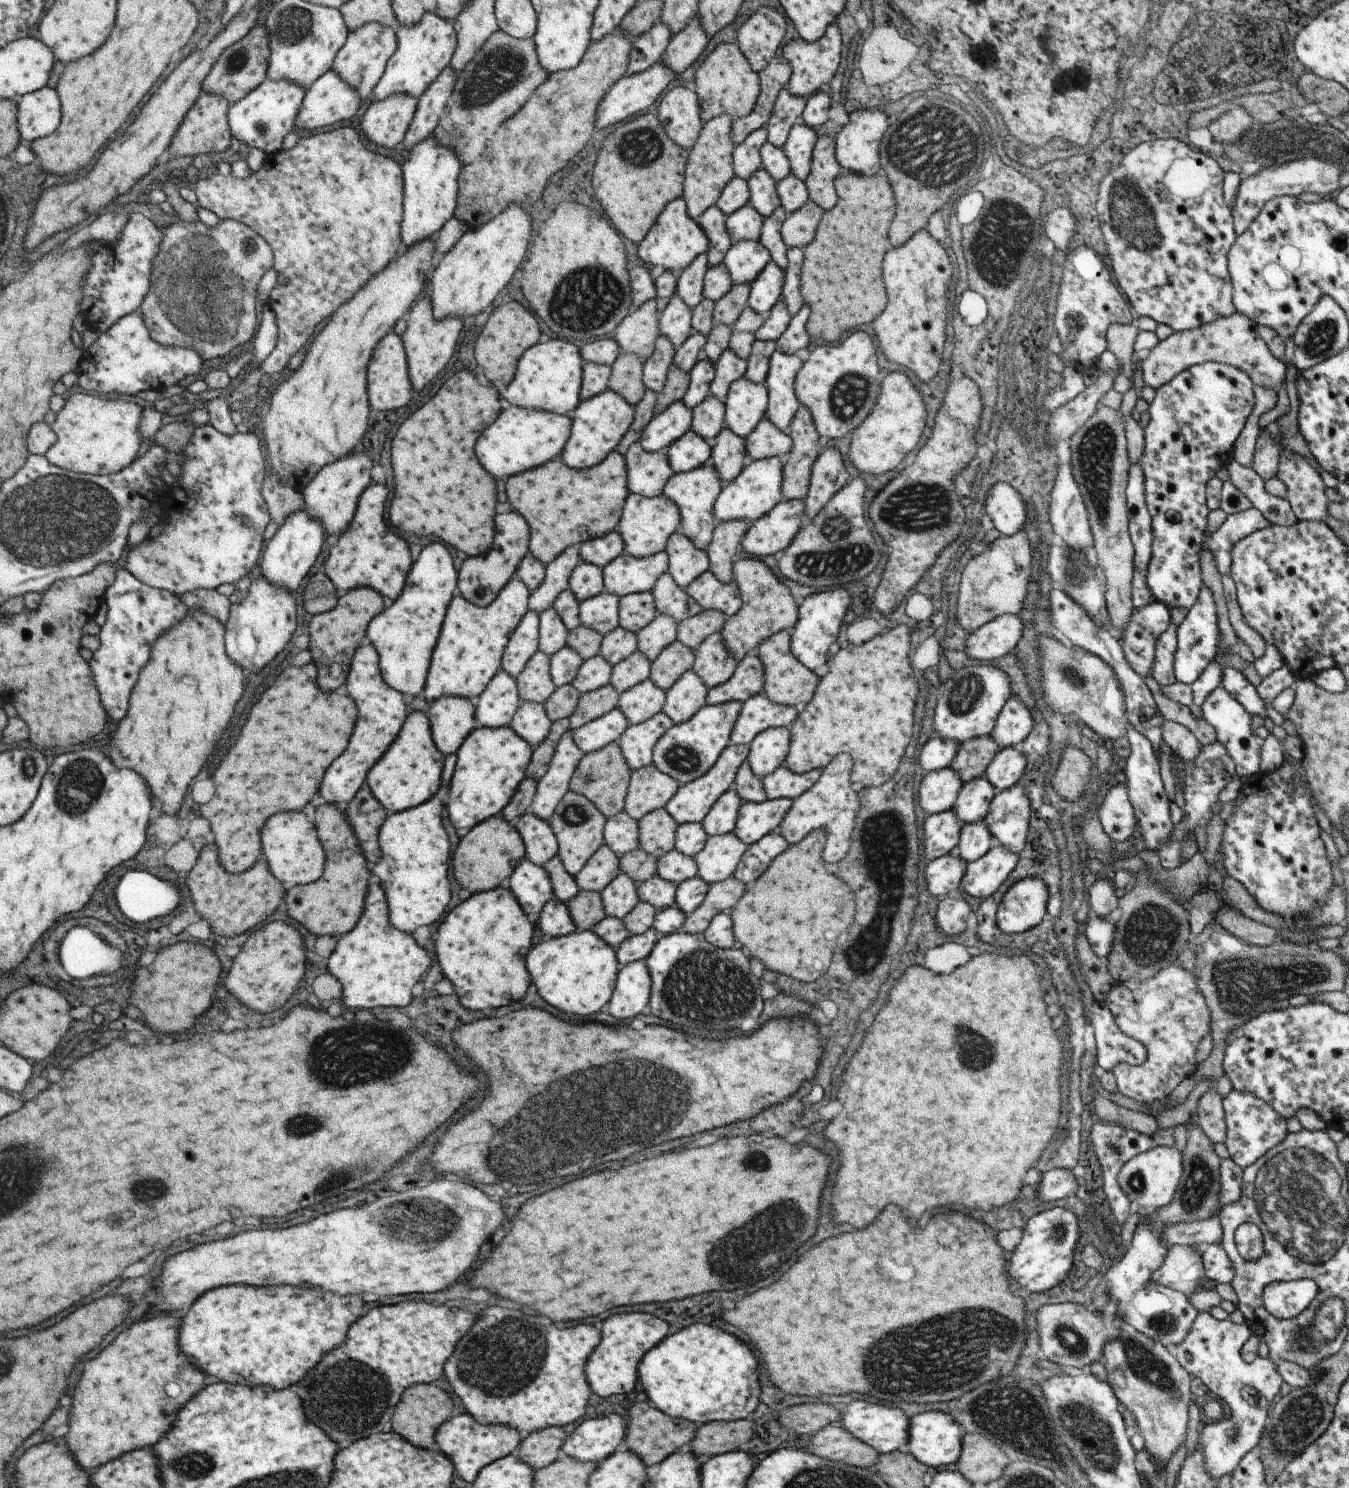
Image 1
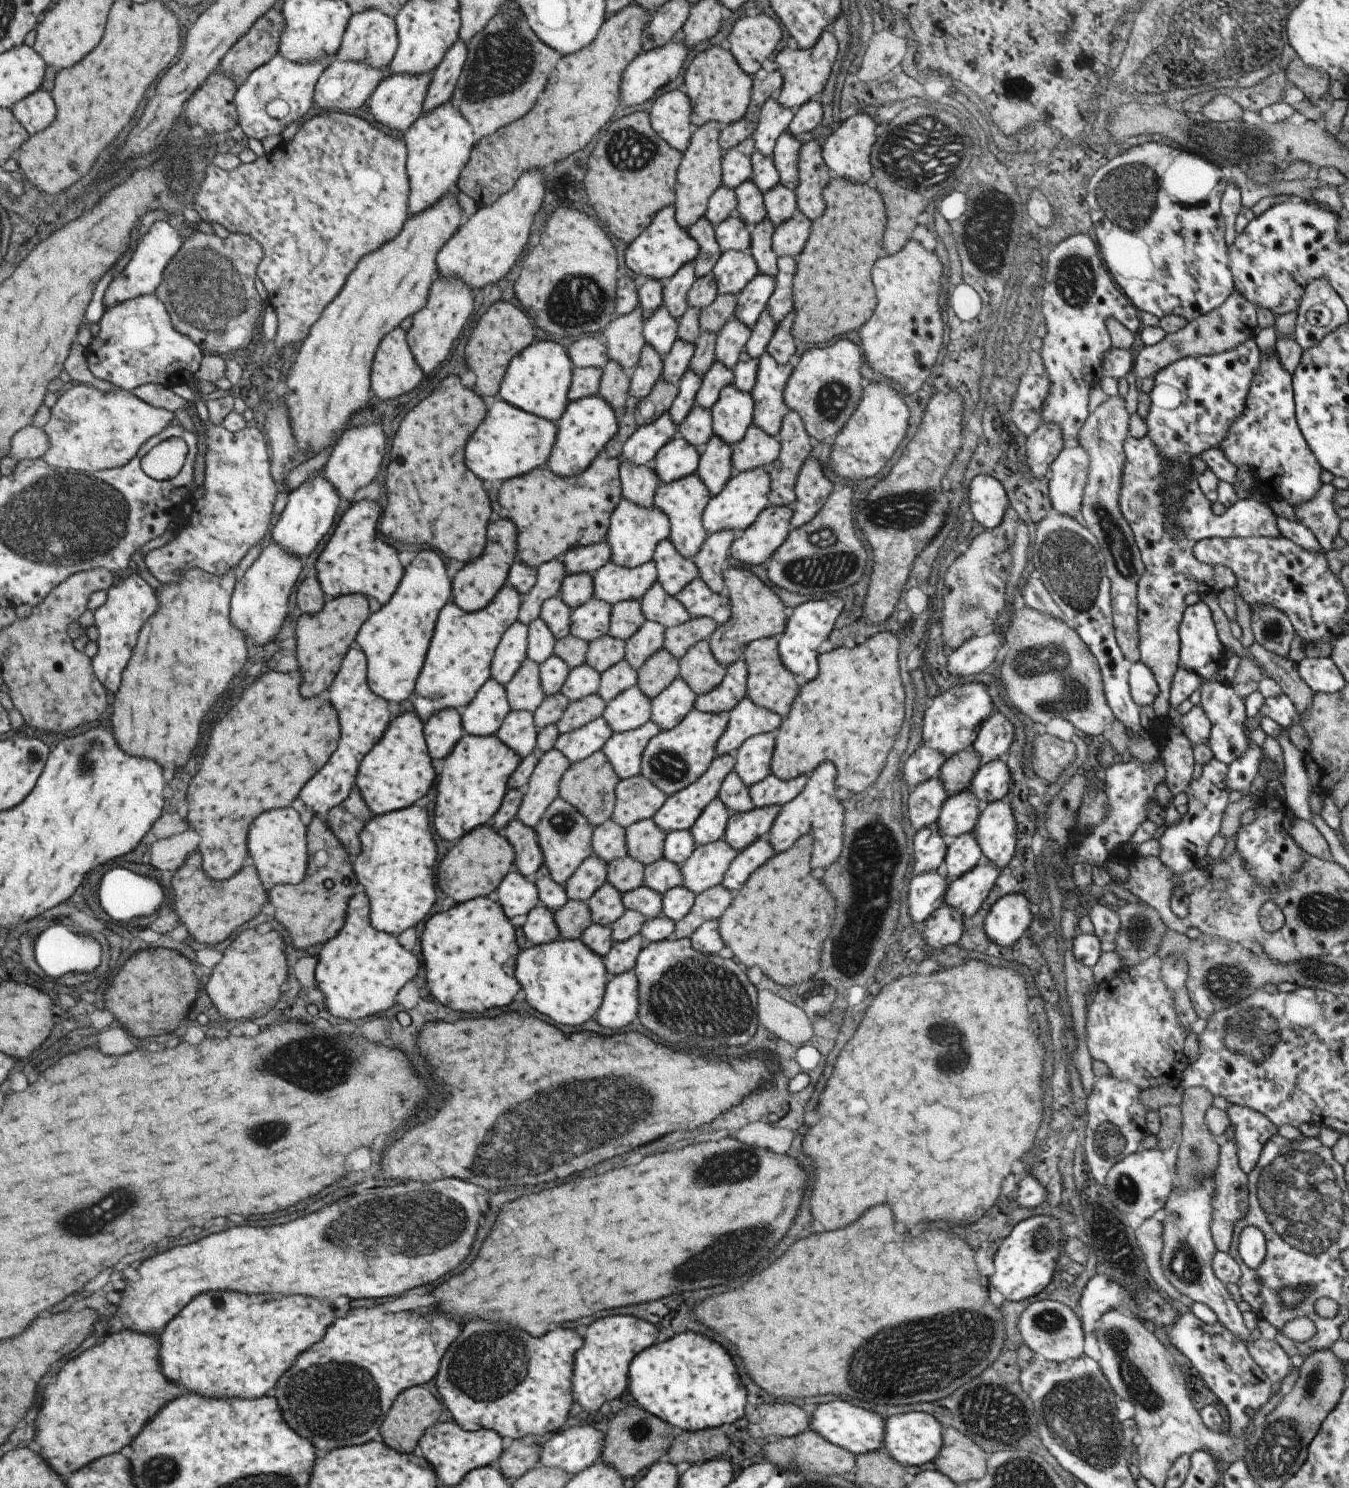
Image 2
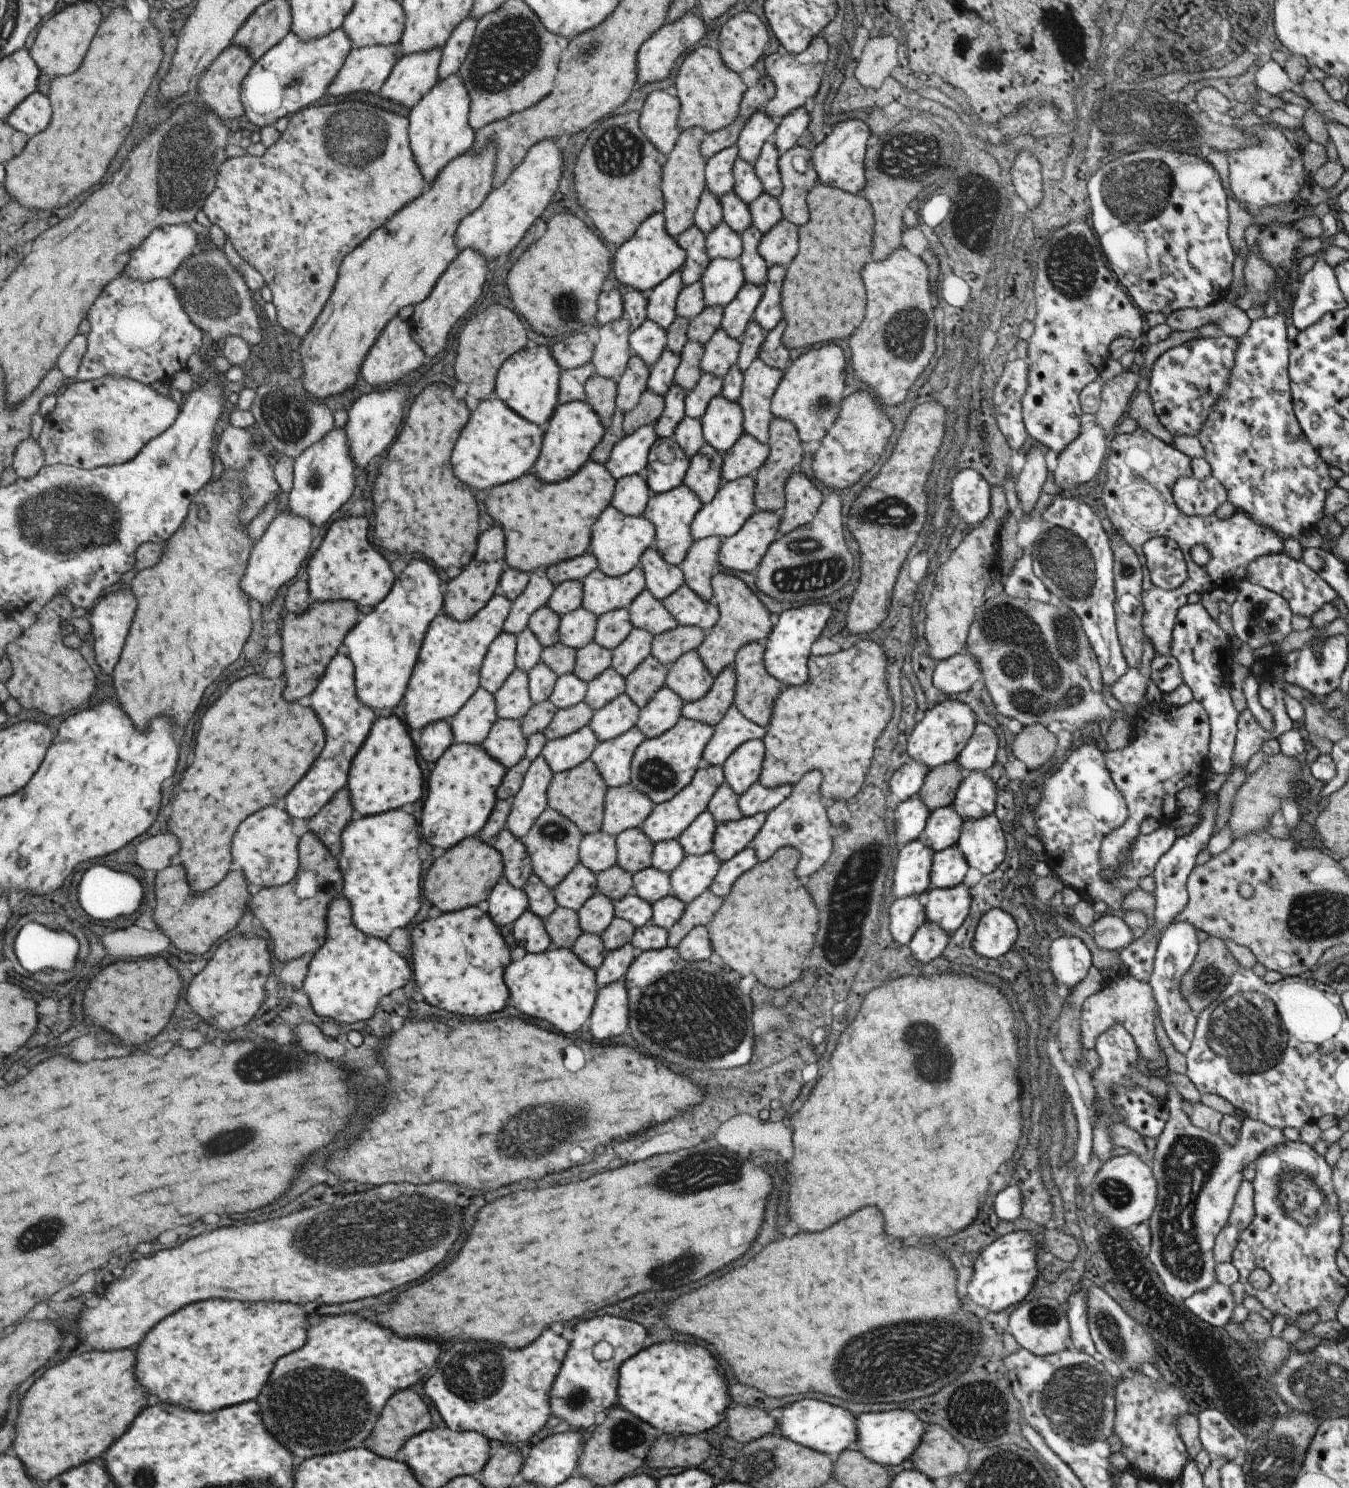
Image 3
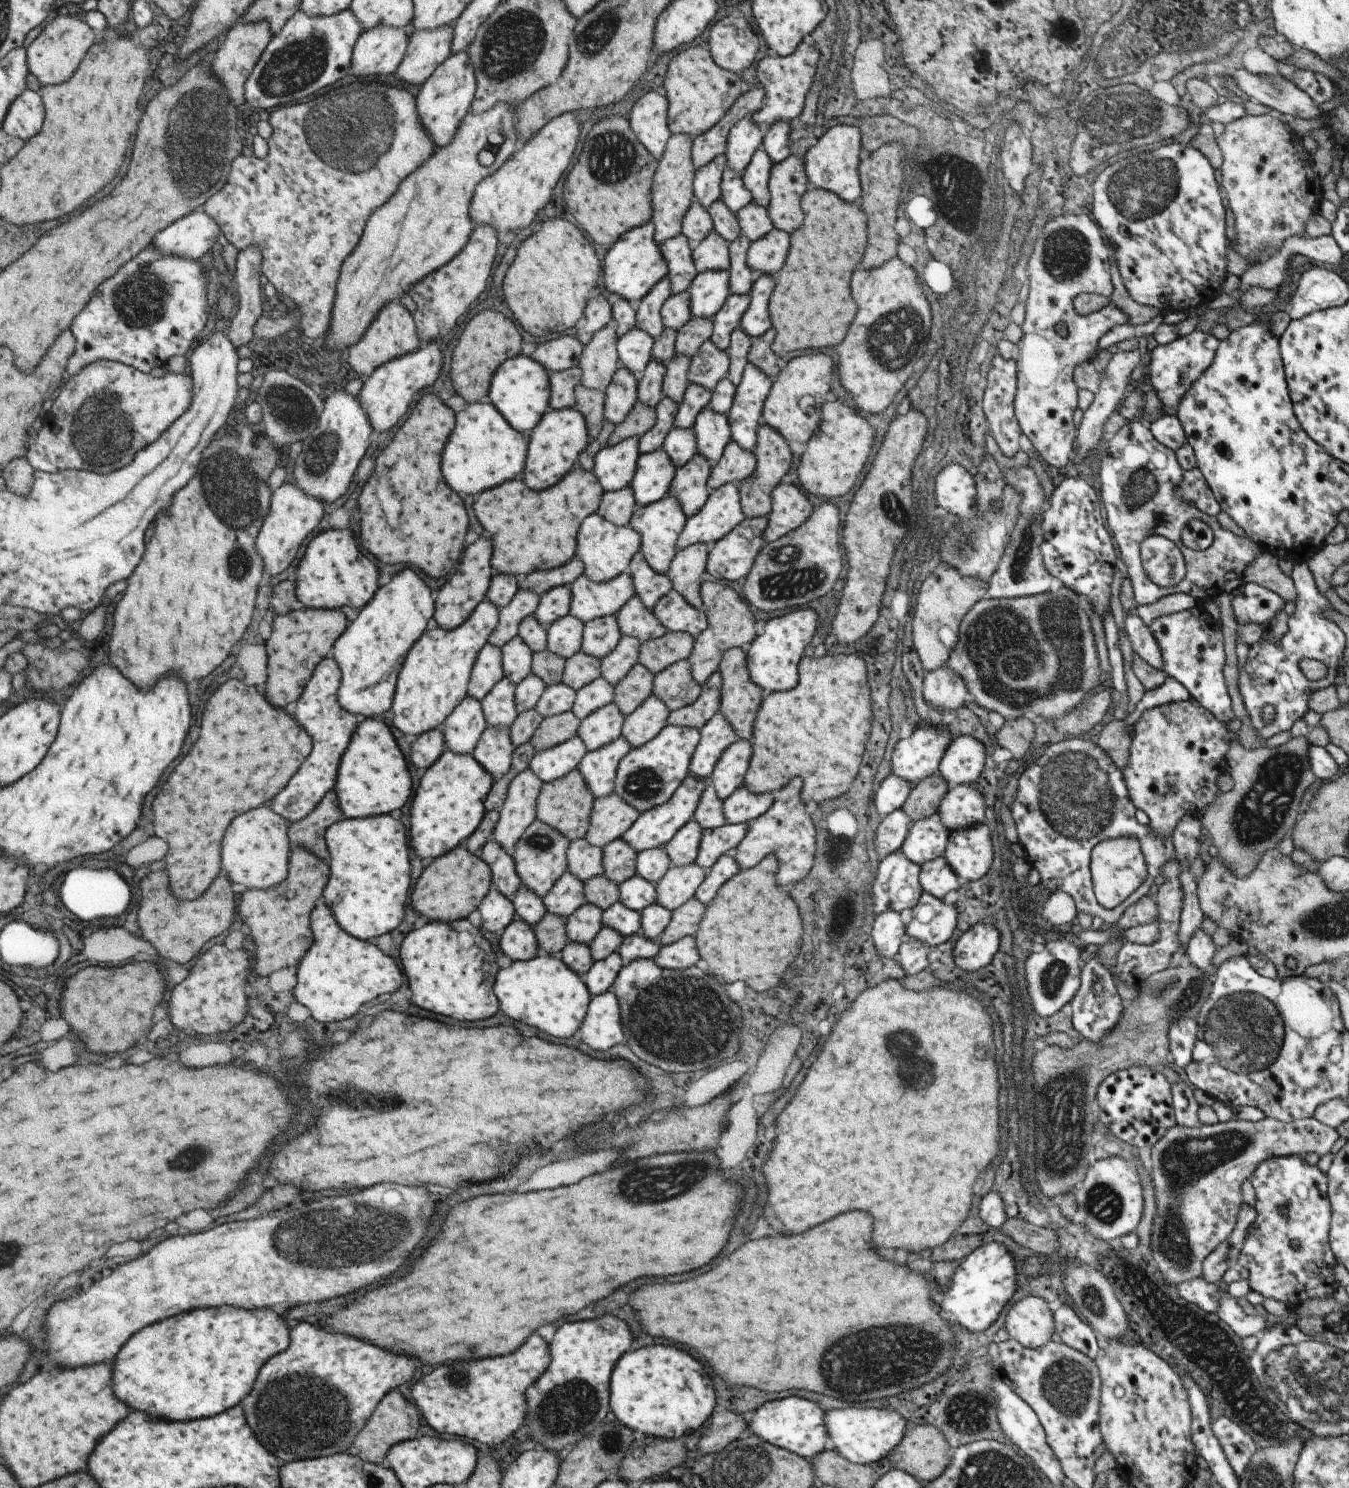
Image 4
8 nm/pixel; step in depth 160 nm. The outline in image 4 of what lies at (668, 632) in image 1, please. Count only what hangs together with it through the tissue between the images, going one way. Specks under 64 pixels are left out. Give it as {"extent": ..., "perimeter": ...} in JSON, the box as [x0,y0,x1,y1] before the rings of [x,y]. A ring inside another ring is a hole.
{"extent":[599,636,639,687],"perimeter":[[[622,636],[617,645],[599,662],[599,677],[614,687],[637,663],[639,643],[631,636]]]}

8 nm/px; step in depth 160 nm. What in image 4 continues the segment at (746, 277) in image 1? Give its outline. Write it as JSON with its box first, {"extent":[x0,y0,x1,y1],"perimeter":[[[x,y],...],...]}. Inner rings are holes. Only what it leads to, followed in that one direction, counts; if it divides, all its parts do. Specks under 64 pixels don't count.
{"extent":[686,270,730,319],"perimeter":[[[725,270],[702,271],[693,278],[686,292],[689,294],[690,317],[710,319],[724,306],[725,300],[730,296],[728,273]]]}

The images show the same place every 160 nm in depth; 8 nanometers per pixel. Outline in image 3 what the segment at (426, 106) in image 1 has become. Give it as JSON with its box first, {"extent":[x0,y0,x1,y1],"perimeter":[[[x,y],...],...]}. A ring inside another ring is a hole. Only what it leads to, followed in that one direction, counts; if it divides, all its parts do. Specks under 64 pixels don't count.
{"extent":[437,17,476,81],"perimeter":[[[469,17],[462,20],[445,41],[440,50],[437,73],[439,81],[455,75],[459,66],[461,66],[461,62],[465,60],[465,55],[471,46],[476,22]]]}

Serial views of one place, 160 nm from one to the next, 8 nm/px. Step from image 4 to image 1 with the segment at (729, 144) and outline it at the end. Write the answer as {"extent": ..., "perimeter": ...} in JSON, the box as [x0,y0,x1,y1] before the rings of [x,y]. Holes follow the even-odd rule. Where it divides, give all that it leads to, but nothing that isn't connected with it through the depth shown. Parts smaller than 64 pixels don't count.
{"extent":[765,88,805,148],"perimeter":[[[787,88],[780,90],[765,124],[768,143],[782,148],[793,123],[800,122],[805,101],[803,97],[793,96]]]}

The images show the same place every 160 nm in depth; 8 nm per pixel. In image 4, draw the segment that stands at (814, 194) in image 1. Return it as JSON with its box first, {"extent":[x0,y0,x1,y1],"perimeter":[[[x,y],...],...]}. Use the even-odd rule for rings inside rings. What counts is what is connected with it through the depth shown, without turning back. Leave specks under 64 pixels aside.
{"extent":[766,154,807,234],"perimeter":[[[788,154],[782,161],[771,165],[767,185],[770,197],[766,209],[768,217],[776,229],[791,234],[801,226],[803,213],[800,207],[800,198],[806,191],[807,182],[803,160],[797,156]]]}

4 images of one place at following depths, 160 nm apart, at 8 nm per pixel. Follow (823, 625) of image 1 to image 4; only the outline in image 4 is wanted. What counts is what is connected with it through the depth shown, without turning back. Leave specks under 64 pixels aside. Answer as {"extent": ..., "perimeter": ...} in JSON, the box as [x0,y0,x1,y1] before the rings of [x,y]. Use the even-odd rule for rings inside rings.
{"extent":[745,610,817,695],"perimeter":[[[813,610],[787,612],[771,618],[763,628],[763,634],[755,636],[745,649],[745,668],[753,686],[761,688],[764,695],[789,690],[797,684],[797,662],[802,658],[817,625],[817,614]]]}

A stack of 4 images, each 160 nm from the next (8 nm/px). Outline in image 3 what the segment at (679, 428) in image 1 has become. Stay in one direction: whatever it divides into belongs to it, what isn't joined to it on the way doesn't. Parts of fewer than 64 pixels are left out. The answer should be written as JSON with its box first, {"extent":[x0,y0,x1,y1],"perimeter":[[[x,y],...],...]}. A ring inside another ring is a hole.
{"extent":[604,424,657,480],"perimeter":[[[654,424],[636,428],[613,445],[604,463],[605,468],[615,480],[629,475],[641,475],[646,468],[648,452],[657,437]]]}

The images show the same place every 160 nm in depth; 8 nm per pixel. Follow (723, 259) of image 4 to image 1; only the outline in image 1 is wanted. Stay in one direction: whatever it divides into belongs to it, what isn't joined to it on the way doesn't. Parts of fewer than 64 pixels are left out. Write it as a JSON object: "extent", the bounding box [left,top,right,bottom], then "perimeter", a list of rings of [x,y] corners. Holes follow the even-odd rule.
{"extent":[725,204,763,243],"perimeter":[[[745,204],[735,212],[726,215],[725,228],[732,243],[741,239],[757,241],[762,222],[763,217],[749,204]]]}

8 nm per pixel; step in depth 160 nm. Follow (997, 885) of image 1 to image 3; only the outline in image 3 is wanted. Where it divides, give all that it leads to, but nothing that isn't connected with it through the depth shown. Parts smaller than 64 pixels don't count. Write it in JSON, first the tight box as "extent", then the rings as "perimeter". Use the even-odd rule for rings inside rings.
{"extent":[923,883,970,934],"perimeter":[[[964,883],[951,888],[934,888],[923,895],[925,920],[937,923],[947,934],[957,930],[969,914],[970,890]]]}

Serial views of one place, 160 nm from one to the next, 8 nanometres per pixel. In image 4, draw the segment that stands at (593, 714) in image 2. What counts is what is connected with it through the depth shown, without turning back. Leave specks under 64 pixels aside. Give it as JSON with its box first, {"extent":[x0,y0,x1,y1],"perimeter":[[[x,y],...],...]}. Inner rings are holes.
{"extent":[529,710,579,752],"perimeter":[[[570,710],[542,719],[529,740],[534,752],[543,752],[565,742],[576,734],[579,722]]]}

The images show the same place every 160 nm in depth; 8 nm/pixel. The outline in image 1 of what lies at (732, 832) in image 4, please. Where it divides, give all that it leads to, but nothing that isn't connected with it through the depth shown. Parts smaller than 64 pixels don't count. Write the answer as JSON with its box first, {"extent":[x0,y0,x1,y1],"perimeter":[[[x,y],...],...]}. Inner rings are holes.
{"extent":[733,799,791,845],"perimeter":[[[765,799],[760,803],[743,802],[737,811],[733,832],[746,845],[757,842],[762,836],[777,830],[791,799]]]}

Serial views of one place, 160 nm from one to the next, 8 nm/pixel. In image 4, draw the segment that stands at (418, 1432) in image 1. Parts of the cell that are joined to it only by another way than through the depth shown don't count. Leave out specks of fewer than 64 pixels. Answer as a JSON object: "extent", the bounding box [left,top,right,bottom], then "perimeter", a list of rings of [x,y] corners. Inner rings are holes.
{"extent":[345,1389,420,1464],"perimeter":[[[398,1389],[390,1390],[381,1398],[376,1410],[359,1430],[357,1437],[353,1438],[352,1446],[349,1446],[345,1452],[365,1462],[383,1464],[385,1454],[391,1446],[419,1436],[417,1430],[419,1430],[420,1416],[417,1412],[413,1401],[405,1399]]]}

